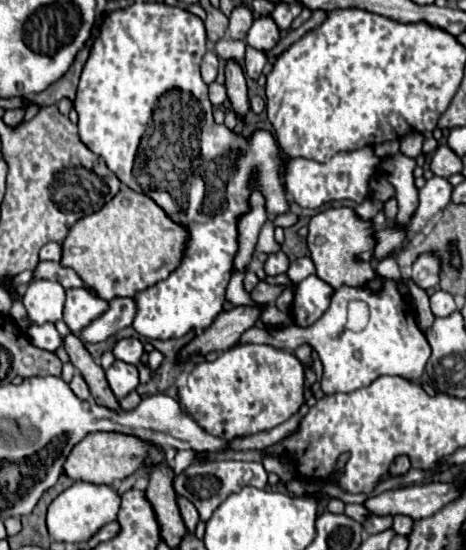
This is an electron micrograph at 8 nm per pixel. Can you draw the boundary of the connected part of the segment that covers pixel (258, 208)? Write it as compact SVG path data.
M258 190L250 198L250 208L252 208L250 214L242 216L242 222L238 226L240 248L234 258L234 270L244 270L250 264L252 254L254 254L254 246L258 240L258 232L260 232L262 224L268 220L266 210L264 210L264 198L262 198L262 194L258 194Z

